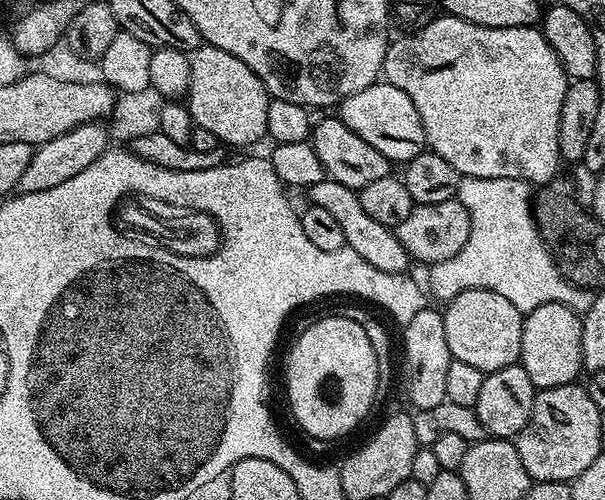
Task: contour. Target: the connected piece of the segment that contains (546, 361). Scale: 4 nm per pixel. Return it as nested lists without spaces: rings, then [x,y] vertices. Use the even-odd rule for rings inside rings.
[[[561,303],[538,305],[538,309],[527,312],[524,315],[519,366],[526,369],[526,377],[530,377],[533,385],[541,391],[577,382],[584,366],[581,316]]]

